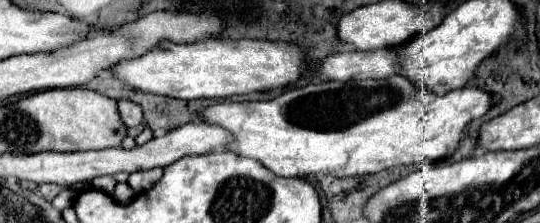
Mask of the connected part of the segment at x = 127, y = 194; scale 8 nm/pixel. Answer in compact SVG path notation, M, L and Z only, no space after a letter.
M118 183L113 191L113 198L120 204L128 204L135 197L135 192L127 183Z

